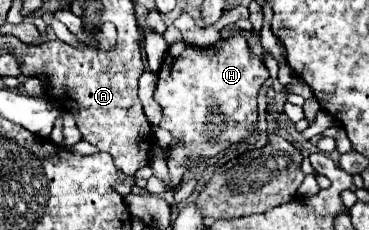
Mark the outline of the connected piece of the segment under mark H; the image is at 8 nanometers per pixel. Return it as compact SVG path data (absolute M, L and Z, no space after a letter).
M236 32L232 38L220 40L218 50L220 52L200 50L200 48L184 44L184 42L174 44L174 46L170 46L168 56L158 72L158 86L154 92L154 100L162 108L160 126L164 130L168 130L176 142L182 144L182 146L176 146L176 150L168 152L168 168L170 168L170 176L174 182L180 182L184 172L190 168L196 168L200 164L200 160L208 160L208 158L220 154L230 144L238 144L252 136L258 136L258 134L254 134L256 124L258 124L256 96L258 96L258 88L270 76L268 68L262 64L262 60L258 60L250 52L242 32Z

